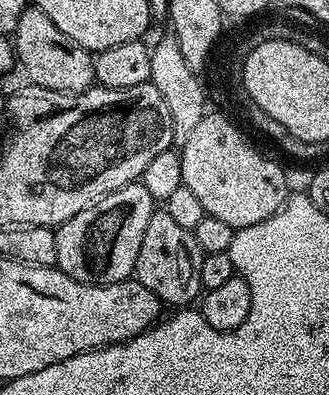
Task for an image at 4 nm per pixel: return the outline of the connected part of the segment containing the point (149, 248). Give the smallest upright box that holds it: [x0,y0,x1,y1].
[134,209,203,308]

